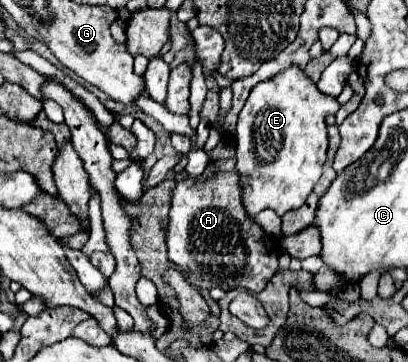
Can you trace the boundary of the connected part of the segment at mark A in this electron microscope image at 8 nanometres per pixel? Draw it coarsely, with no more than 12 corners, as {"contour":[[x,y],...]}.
{"contour":[[235,158],[175,174],[167,254],[195,288],[263,290],[277,248]]}

